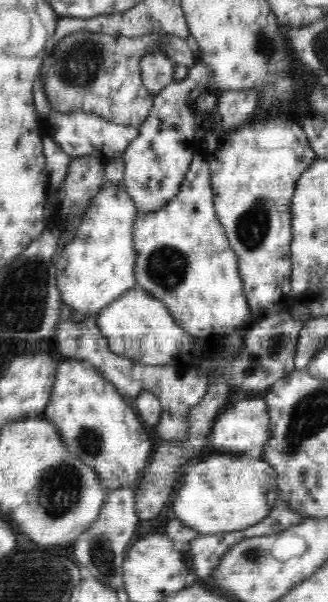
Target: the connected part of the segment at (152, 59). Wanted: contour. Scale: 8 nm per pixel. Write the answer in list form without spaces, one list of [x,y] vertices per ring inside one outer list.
[[[150,51],[140,59],[141,79],[145,89],[154,95],[168,86],[174,78],[174,66],[176,63],[168,59],[162,51]]]

